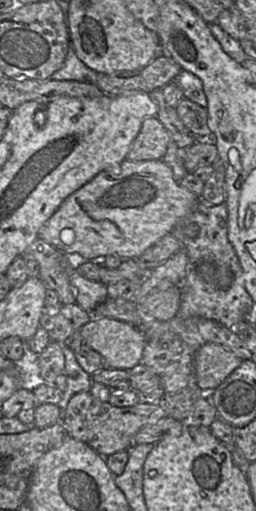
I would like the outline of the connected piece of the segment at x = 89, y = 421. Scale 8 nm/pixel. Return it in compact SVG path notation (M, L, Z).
M78 392L70 400L63 423L68 436L86 443L102 457L119 451L127 451L134 444L134 436L145 426L157 424L167 417L164 397L156 403L137 403L130 407L116 407L102 402L90 392Z

